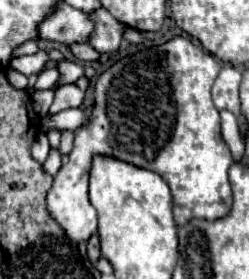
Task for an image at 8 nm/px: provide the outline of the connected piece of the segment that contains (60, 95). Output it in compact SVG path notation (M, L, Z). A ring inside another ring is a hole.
M76 85L60 87L54 93L54 103L50 107L50 113L58 113L58 111L64 111L70 107L80 107L82 101L84 101L84 91L78 89Z

